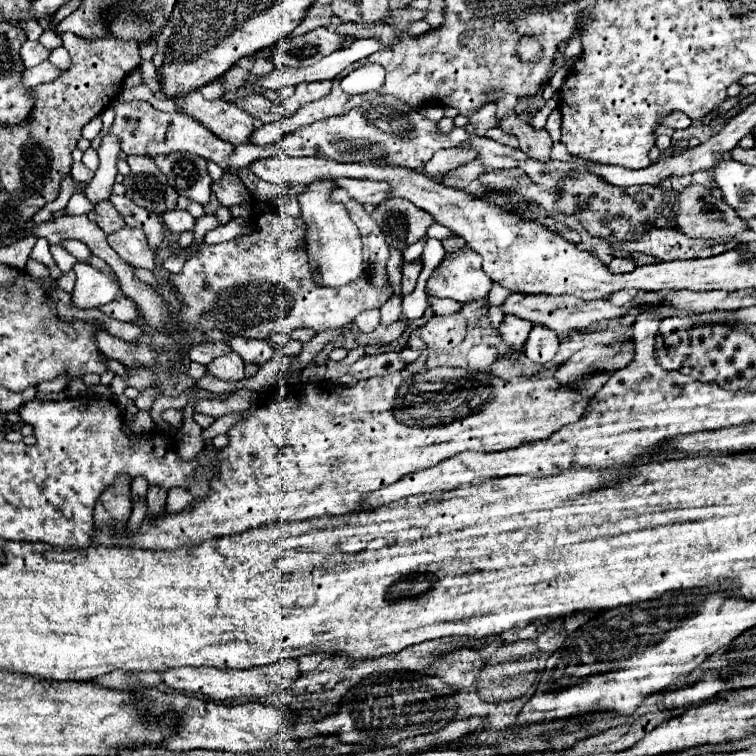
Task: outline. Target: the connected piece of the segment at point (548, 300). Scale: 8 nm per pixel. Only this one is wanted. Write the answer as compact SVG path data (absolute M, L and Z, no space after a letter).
M512 292L502 304L500 310L504 314L516 314L524 320L530 320L534 324L542 324L548 326L554 332L562 332L562 330L584 330L588 328L592 322L598 320L610 320L610 318L620 318L624 316L630 308L628 306L614 306L610 300L580 300L576 296L528 296L528 294L518 294Z

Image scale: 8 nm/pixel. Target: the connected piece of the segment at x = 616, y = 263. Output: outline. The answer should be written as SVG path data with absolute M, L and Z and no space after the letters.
M612 258L612 262L608 264L608 270L620 274L620 272L632 272L634 266L636 264L630 258Z

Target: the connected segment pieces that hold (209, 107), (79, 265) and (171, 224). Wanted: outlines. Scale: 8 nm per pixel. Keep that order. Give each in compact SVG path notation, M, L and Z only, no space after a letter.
M190 92L176 98L176 104L184 114L198 118L210 132L230 144L250 144L250 136L256 130L254 118L224 100L204 100L200 92Z
M76 262L74 272L76 272L76 286L72 298L74 304L80 308L98 308L114 300L120 292L118 280L112 274L98 270L86 262Z
M182 210L166 212L162 218L164 218L166 228L168 228L170 232L174 232L174 234L182 234L182 232L194 230L194 224L196 224L196 220L194 220L188 212L182 212Z

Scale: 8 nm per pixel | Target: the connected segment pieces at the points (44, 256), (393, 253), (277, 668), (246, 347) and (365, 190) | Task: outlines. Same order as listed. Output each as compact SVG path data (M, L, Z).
M37 238L36 244L29 257L46 264L46 266L50 268L50 275L52 276L52 279L56 281L63 273L59 270L57 264L55 263L49 247L50 244L45 238Z
M390 250L390 260L388 260L388 276L390 276L390 284L392 284L392 292L398 298L404 298L400 292L400 278L398 278L398 270L402 264L402 252L400 250Z
M280 660L268 666L256 666L256 668L248 668L248 670L228 670L228 668L208 668L208 666L200 666L200 668L174 668L174 670L166 670L162 672L162 682L178 692L200 692L212 700L230 700L230 698L240 698L240 696L266 696L272 692L282 692L286 690L294 678L298 676L298 660Z
M228 336L228 346L242 356L246 364L256 364L262 366L270 362L276 356L276 350L272 348L270 342L266 340L252 340L252 338L242 338L242 336Z
M338 178L336 180L338 188L344 188L352 200L360 204L374 204L378 206L386 198L388 186L382 182L372 182L372 180L352 180L352 178Z

